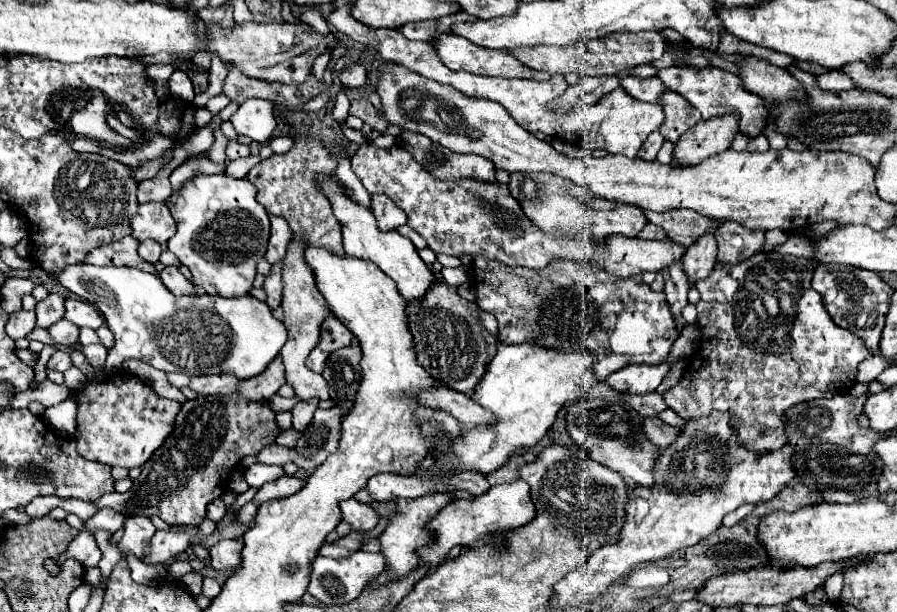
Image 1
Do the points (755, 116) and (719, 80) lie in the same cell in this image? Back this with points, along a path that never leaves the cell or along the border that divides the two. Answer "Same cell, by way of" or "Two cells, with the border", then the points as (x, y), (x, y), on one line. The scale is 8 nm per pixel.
Same cell, by way of (734, 100)

